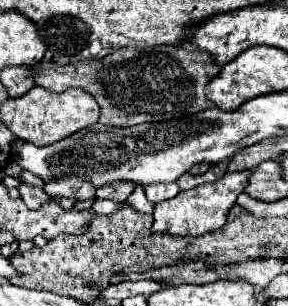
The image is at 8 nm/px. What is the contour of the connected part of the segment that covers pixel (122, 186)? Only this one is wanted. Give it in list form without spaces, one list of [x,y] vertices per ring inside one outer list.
[[[117,181],[117,183],[111,183],[111,185],[105,185],[105,187],[99,187],[97,189],[97,197],[99,199],[115,199],[115,201],[127,201],[131,189],[135,187],[135,183],[131,181]]]

